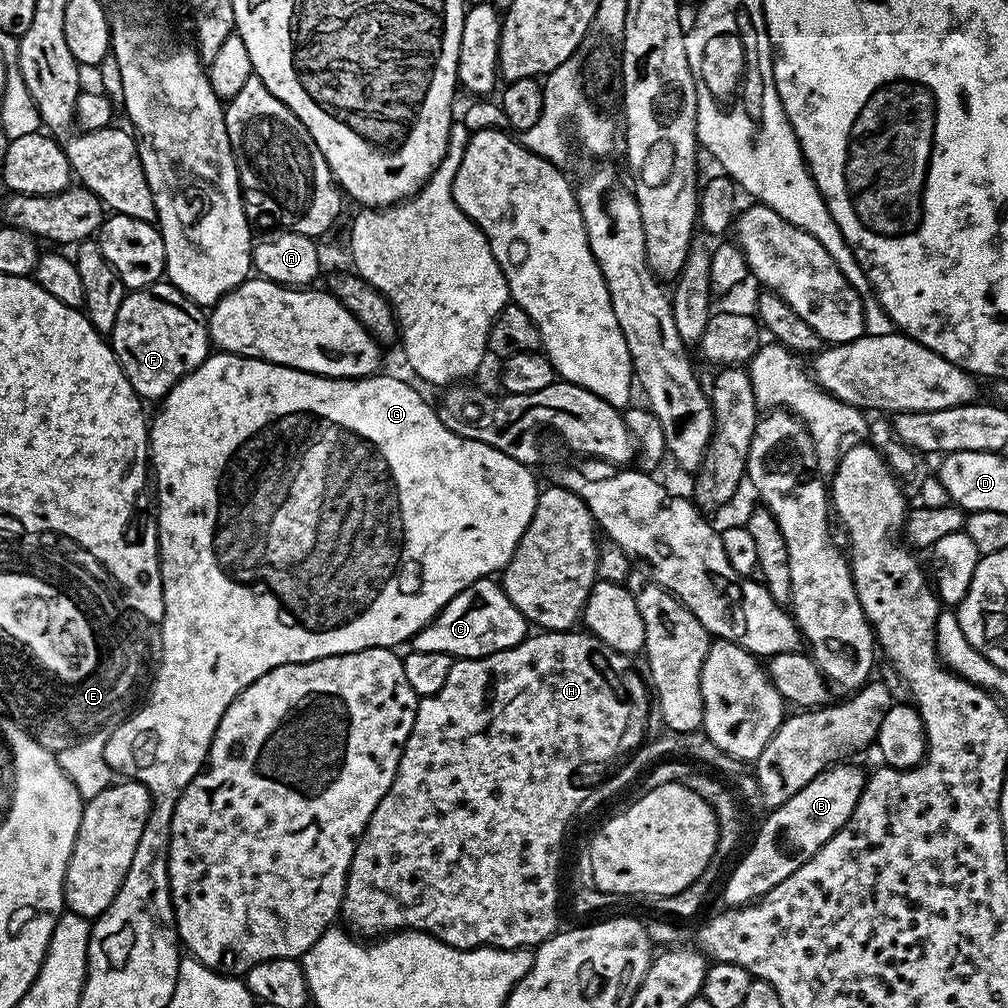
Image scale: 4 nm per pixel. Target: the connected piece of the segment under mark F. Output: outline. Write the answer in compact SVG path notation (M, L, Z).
M167 282L129 291L118 310L118 322L114 322L110 343L141 401L159 402L183 376L210 355L205 309Z

